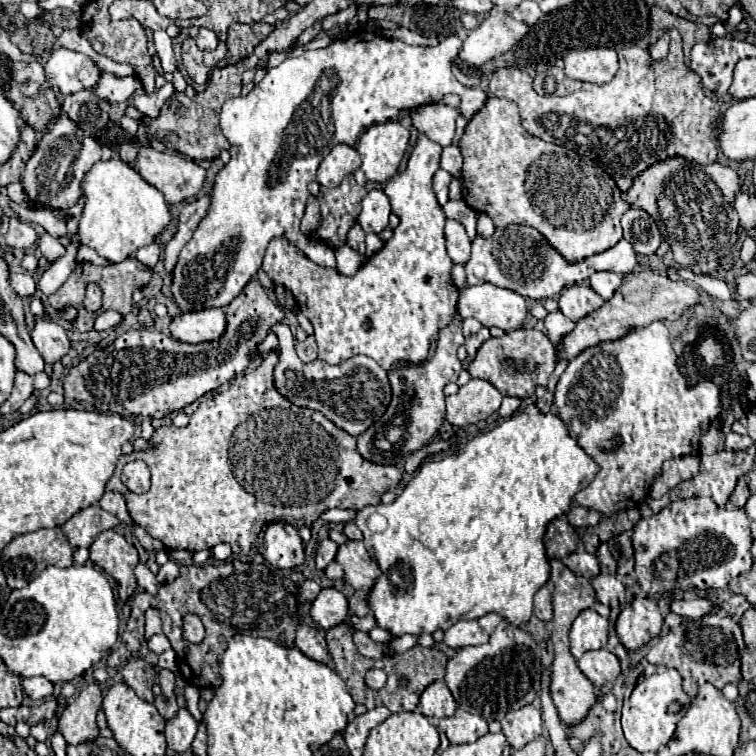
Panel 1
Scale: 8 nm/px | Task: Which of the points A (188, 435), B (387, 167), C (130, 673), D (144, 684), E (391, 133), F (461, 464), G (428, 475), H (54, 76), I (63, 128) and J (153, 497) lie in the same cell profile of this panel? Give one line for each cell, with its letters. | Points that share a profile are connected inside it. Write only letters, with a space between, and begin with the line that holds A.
A J
B E
C D
F G
H
I

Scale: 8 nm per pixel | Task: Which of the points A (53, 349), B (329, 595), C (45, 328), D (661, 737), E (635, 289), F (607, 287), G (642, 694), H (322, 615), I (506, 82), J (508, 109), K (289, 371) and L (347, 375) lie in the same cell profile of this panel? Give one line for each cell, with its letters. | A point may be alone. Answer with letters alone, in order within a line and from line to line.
A C
B H
D G
E
F
I
J
K L

